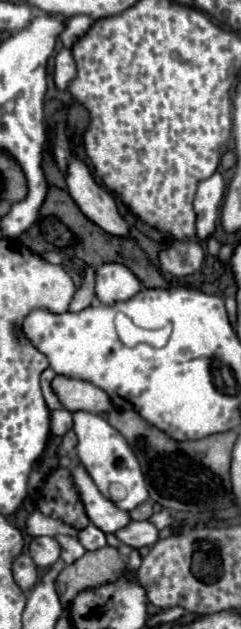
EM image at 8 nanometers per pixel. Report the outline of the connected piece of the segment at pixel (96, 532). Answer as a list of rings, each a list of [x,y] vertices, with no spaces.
[[[89,524],[89,526],[87,526],[87,528],[83,528],[83,530],[79,530],[79,542],[81,542],[81,544],[83,544],[83,548],[85,548],[85,550],[89,550],[89,552],[93,552],[93,550],[99,550],[99,548],[107,546],[105,534],[103,534],[97,526],[93,526],[93,524]]]

